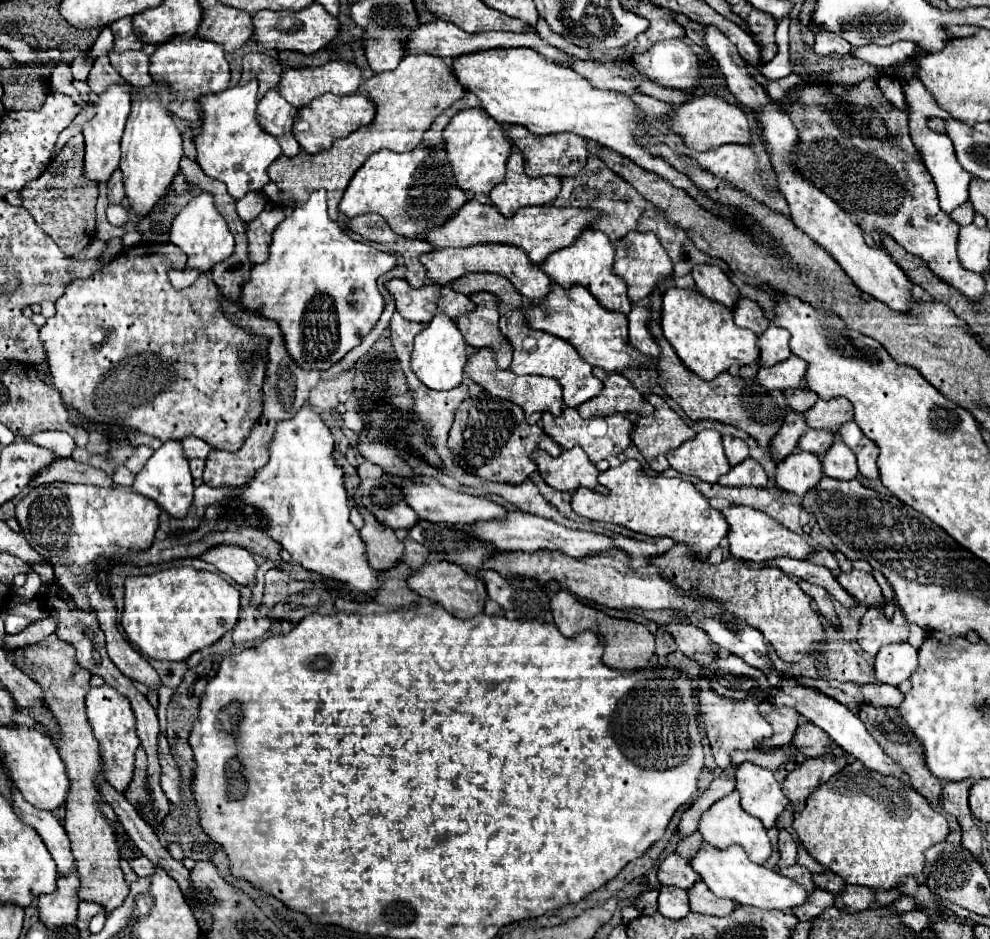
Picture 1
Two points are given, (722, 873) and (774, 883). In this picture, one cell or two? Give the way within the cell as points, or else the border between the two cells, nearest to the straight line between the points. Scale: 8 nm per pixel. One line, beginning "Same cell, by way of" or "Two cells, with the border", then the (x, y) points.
Same cell, by way of (748, 871)

